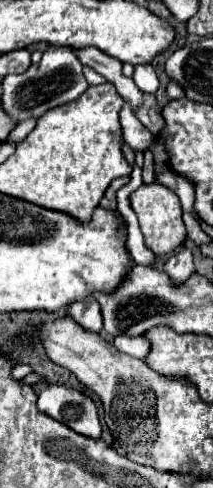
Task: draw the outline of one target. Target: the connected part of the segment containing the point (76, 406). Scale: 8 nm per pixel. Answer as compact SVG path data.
M51 383L39 393L37 407L79 435L101 439L101 421L91 397L79 389Z

